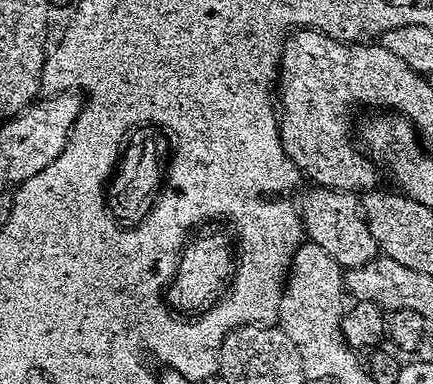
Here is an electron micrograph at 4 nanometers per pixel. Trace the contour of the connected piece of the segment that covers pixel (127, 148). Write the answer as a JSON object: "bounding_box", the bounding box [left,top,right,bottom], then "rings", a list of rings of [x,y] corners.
{"bounding_box":[99,122,177,232],"rings":[[[163,122],[140,123],[121,132],[115,151],[116,156],[109,167],[109,177],[102,178],[99,184],[100,205],[105,207],[112,229],[124,232],[146,221],[152,216],[151,211],[159,207],[170,169],[175,165],[177,140],[173,136],[173,130]]]}

